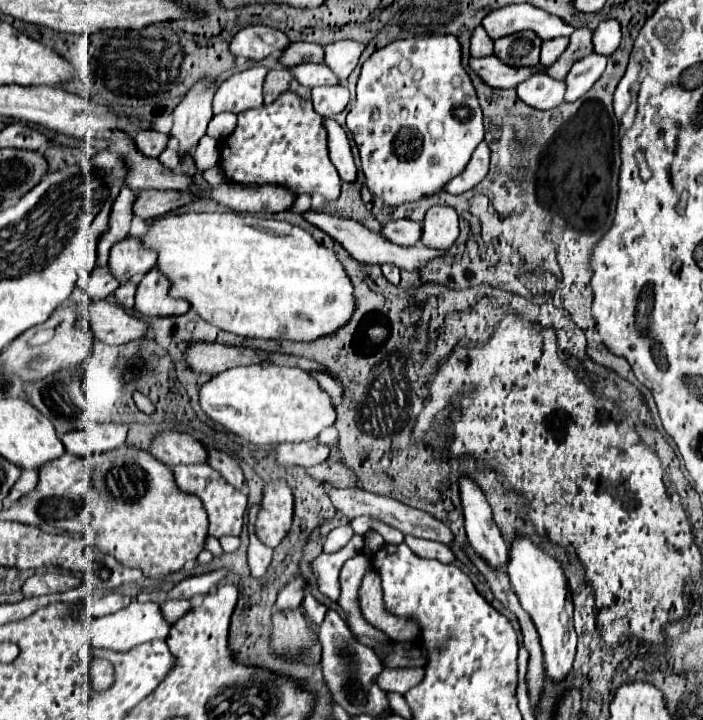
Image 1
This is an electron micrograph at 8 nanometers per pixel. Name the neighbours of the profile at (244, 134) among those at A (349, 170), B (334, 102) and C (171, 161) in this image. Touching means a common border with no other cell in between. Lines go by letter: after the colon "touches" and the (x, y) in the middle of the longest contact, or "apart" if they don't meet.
A: touches (329, 152)
B: touches (314, 110)
C: apart

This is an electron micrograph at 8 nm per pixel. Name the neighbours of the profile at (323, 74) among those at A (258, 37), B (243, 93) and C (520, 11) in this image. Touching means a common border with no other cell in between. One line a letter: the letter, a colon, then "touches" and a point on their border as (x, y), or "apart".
A: apart
B: apart
C: apart

